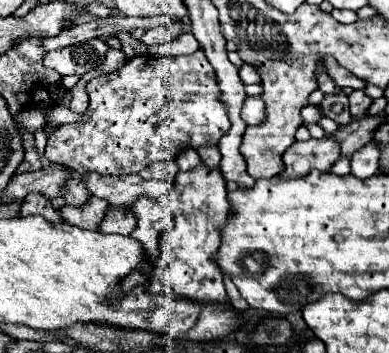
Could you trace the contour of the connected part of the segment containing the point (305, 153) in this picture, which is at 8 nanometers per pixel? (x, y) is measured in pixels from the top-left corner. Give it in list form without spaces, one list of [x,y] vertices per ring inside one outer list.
[[[328,136],[320,140],[310,138],[306,142],[294,142],[282,156],[286,168],[282,174],[278,174],[278,178],[280,180],[300,178],[312,170],[328,172],[338,158],[340,158],[338,144],[334,144],[334,140],[330,140]]]

